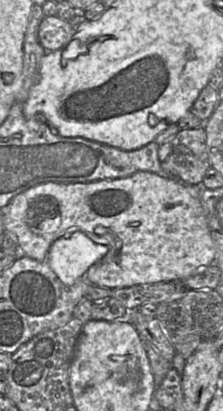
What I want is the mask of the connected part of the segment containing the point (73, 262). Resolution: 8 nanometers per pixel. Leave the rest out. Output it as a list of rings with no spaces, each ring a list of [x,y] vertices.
[[[75,231],[51,244],[46,263],[62,283],[72,285],[107,252],[106,245],[96,244],[84,232]]]

